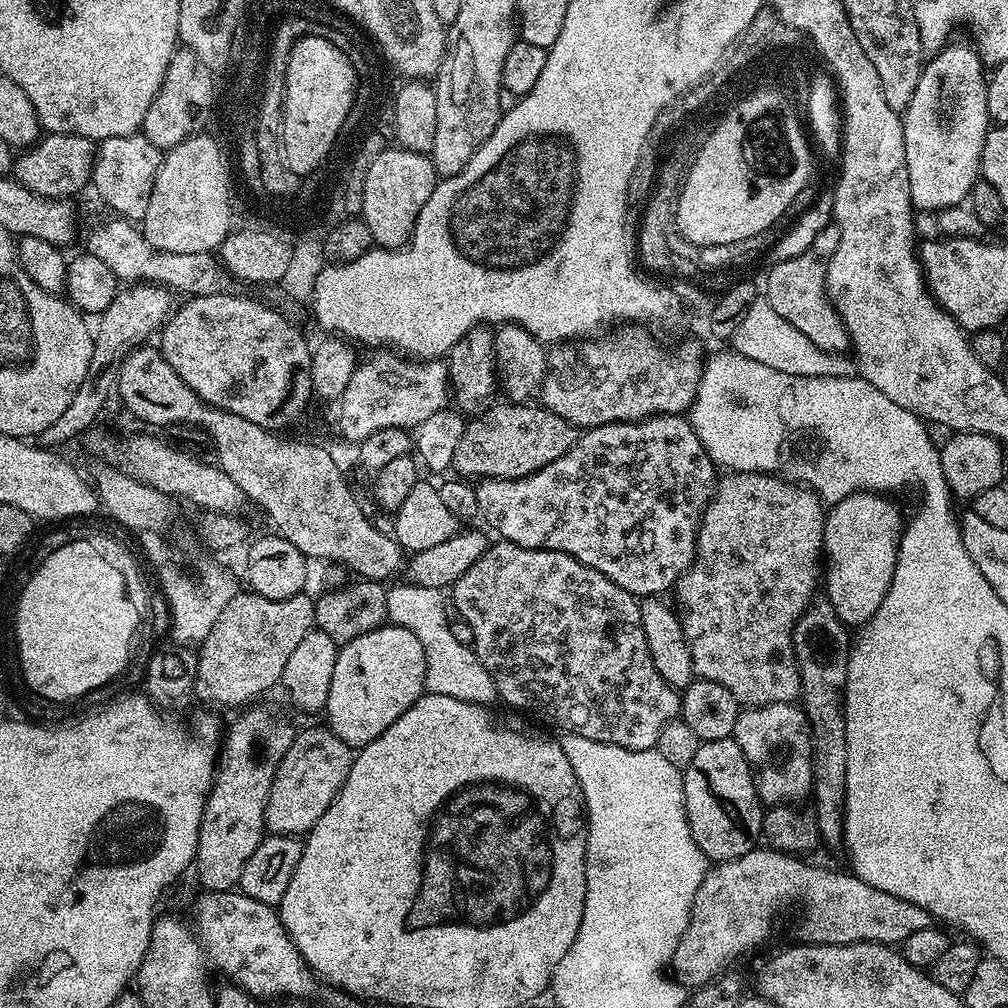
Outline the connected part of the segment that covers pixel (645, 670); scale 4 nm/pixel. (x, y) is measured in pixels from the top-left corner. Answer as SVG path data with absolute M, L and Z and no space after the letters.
M509 540L489 543L482 558L478 558L478 562L474 562L474 566L470 566L470 570L466 570L462 578L452 583L450 604L454 612L456 607L457 614L468 623L469 630L473 632L471 647L492 681L496 683L497 697L501 701L504 699L509 704L507 707L517 713L527 714L529 717L537 716L548 724L557 724L564 734L590 738L594 742L613 744L630 750L655 749L658 734L662 734L662 726L680 716L681 693L670 687L662 674L658 674L658 670L654 670L654 662L650 658L650 650L646 646L646 638L640 625L640 600L610 582L610 578L606 578L598 570L578 562L570 554L541 548L523 548Z

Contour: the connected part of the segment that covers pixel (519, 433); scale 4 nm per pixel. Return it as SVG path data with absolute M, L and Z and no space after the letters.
M499 402L493 403L481 416L473 416L465 423L462 439L458 442L458 450L454 450L452 468L461 477L473 478L477 481L498 478L499 480L517 480L523 476L542 470L554 458L562 458L566 450L575 442L578 432L566 422L566 418L558 418L549 408L535 406L528 402Z

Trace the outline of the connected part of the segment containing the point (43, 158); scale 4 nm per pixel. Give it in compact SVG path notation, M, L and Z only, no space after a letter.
M54 132L45 135L15 157L14 179L39 196L49 196L52 200L73 198L92 183L97 147L97 141L74 134Z

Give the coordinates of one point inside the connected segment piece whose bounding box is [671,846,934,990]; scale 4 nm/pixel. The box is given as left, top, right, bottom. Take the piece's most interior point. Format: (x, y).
(735, 909)

